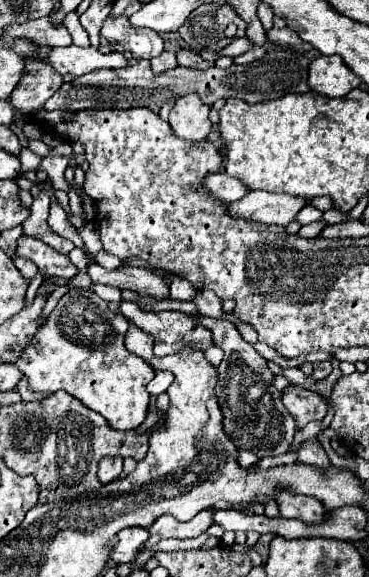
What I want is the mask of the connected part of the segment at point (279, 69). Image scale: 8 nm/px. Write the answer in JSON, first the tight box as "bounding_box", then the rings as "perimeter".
{"bounding_box":[44,49,310,113],"perimeter":[[[278,49],[268,51],[262,59],[250,63],[250,65],[232,65],[228,69],[210,67],[210,69],[188,69],[188,67],[176,67],[168,73],[154,75],[150,61],[140,59],[134,65],[128,65],[124,69],[98,69],[92,73],[86,73],[82,77],[72,79],[70,83],[62,83],[56,95],[52,95],[50,101],[46,101],[44,109],[92,109],[92,107],[114,107],[114,109],[130,109],[130,107],[150,107],[154,113],[168,101],[178,99],[188,93],[196,93],[206,105],[214,105],[218,99],[230,99],[238,97],[246,103],[262,103],[270,99],[284,97],[286,93],[306,93],[310,91],[306,85],[308,77],[308,63],[310,59],[298,51],[292,49]]]}

